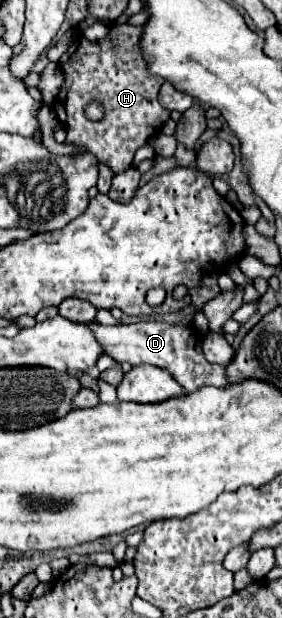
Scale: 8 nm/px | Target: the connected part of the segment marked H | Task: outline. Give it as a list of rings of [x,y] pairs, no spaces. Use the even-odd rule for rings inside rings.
[[[112,24],[104,40],[92,42],[84,36],[76,36],[76,42],[58,60],[64,82],[52,108],[68,132],[66,144],[86,148],[114,172],[128,170],[134,152],[156,136],[170,118],[170,112],[158,102],[158,90],[164,80],[146,72],[146,60],[142,48],[138,48],[138,36],[142,36],[142,26]],[[92,100],[104,104],[106,118],[102,122],[90,122],[84,116],[84,106]]]

